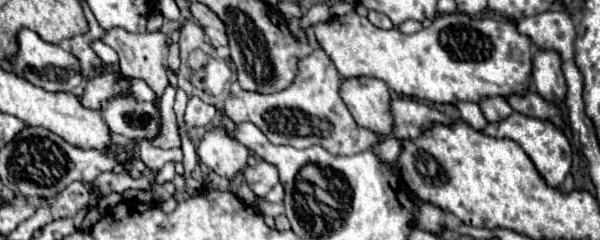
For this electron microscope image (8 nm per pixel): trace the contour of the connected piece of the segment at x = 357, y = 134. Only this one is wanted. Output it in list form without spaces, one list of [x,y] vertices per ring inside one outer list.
[[[315,49],[299,61],[299,73],[291,87],[271,95],[239,91],[237,95],[229,95],[223,111],[233,123],[251,121],[257,125],[273,145],[291,145],[297,149],[321,145],[333,155],[355,155],[371,149],[379,135],[361,129],[355,123],[339,95],[341,81],[343,79],[327,53],[323,49]]]

